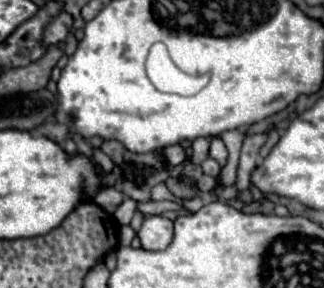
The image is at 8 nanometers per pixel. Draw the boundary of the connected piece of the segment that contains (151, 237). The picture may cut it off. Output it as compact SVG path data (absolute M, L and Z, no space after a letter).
M146 215L142 221L142 227L138 231L142 247L150 249L150 251L166 249L166 245L170 245L170 241L172 241L172 227L174 227L174 223L166 217Z

